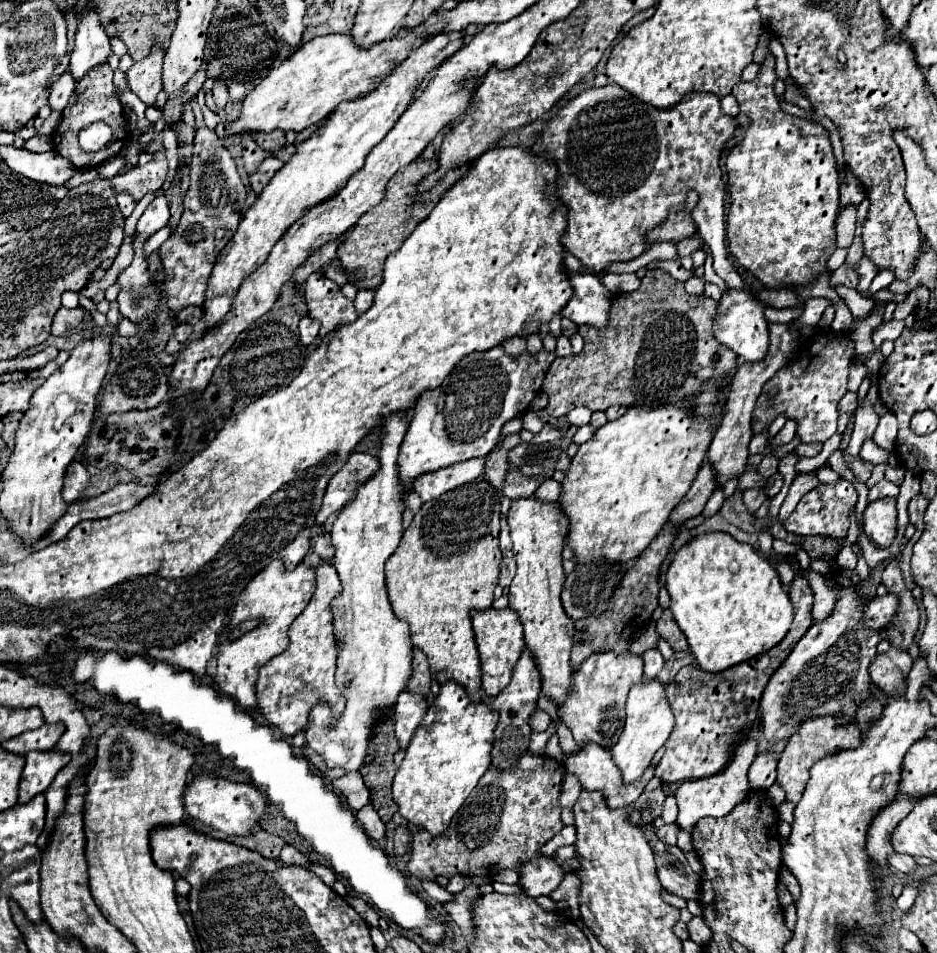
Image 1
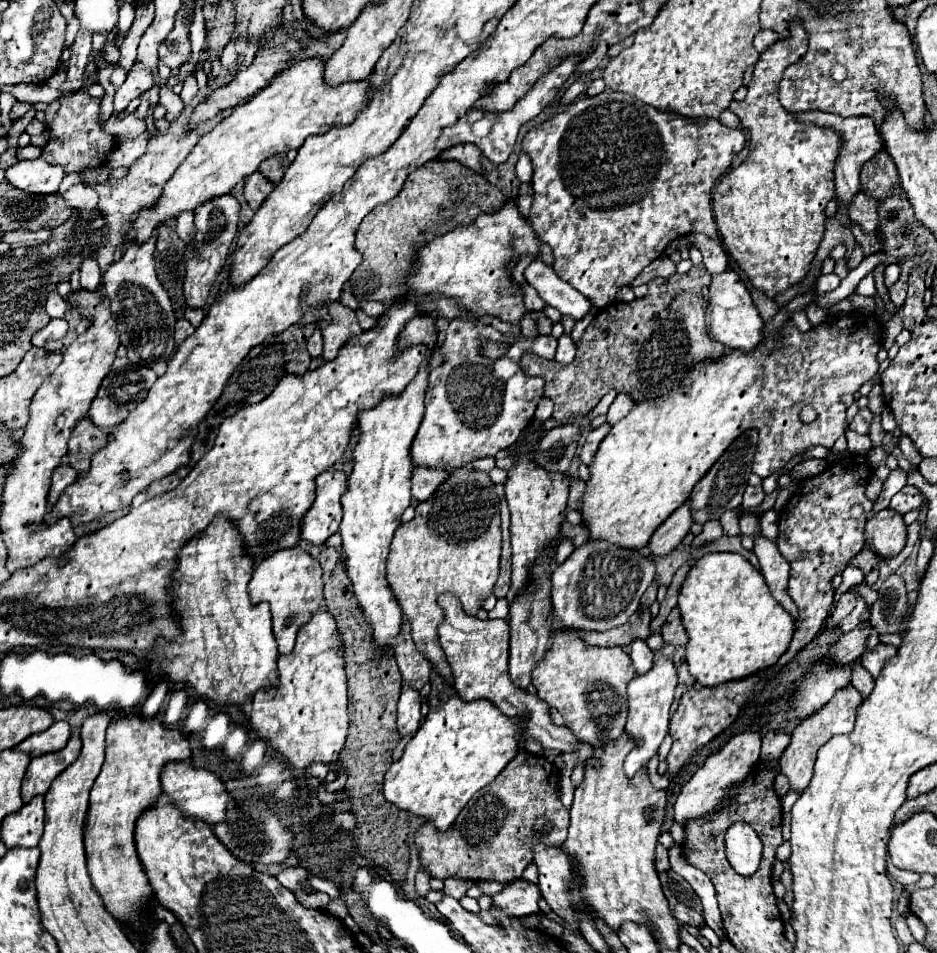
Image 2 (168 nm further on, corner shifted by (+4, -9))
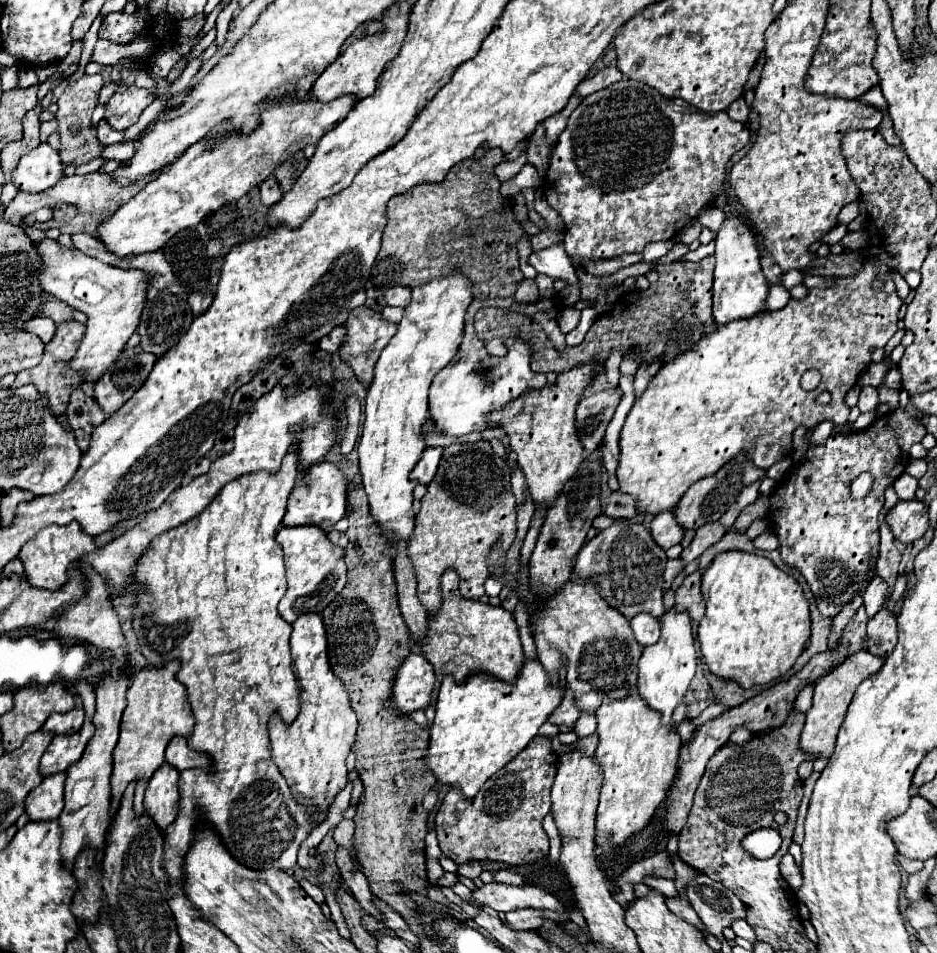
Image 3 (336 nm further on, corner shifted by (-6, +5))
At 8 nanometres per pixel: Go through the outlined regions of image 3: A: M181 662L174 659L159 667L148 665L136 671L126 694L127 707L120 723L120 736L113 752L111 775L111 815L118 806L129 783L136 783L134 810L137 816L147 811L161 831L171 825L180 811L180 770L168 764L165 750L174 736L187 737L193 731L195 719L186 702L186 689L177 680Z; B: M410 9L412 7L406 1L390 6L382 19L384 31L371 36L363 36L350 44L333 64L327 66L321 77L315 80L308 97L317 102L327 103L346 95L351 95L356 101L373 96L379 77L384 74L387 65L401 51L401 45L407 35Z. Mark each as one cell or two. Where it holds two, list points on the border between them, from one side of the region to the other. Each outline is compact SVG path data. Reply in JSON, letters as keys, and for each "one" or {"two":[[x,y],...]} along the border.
{"A":{"two":[[165,762],[150,776],[146,784],[142,802],[145,809]]},"B":"one"}

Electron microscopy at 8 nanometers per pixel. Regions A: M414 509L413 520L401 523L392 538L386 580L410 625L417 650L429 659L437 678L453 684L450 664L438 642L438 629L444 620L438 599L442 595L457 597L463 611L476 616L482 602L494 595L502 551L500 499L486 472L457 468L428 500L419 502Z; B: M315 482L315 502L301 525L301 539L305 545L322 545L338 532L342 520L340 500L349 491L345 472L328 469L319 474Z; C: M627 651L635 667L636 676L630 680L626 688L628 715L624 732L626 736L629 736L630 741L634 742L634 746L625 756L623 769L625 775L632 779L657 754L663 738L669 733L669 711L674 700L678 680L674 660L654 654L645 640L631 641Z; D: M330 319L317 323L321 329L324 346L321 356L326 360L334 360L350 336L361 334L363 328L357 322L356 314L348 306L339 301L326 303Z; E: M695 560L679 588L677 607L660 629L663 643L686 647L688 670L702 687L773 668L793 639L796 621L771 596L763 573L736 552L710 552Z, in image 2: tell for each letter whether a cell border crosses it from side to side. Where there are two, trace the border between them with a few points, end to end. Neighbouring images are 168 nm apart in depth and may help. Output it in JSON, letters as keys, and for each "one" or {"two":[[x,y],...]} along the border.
{"A":"one","B":"one","C":{"two":[[657,655],[645,673],[636,675]]},"D":"one","E":{"two":[[677,607],[687,638],[686,646]]}}

